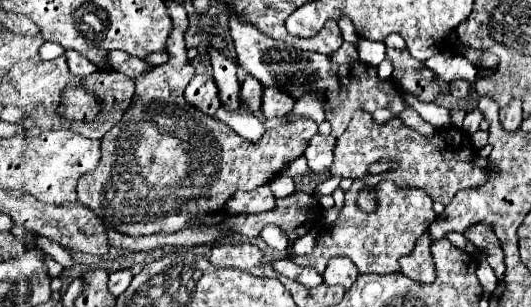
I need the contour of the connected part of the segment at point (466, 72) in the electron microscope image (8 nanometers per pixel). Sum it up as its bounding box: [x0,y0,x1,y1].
[427,55,477,83]

